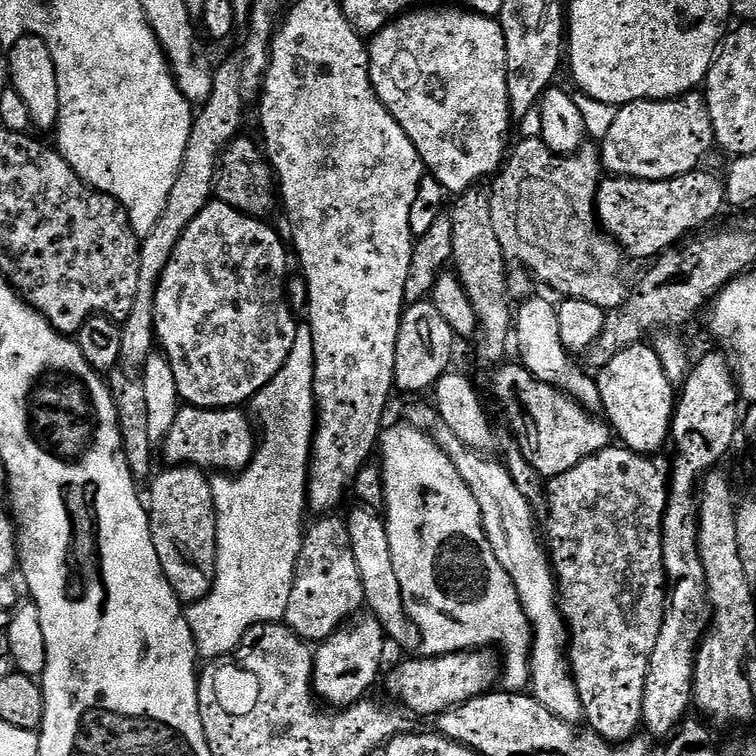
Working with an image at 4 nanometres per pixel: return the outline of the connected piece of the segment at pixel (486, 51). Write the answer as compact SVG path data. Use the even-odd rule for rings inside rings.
M424 6L403 13L375 33L371 40L367 50L372 89L394 122L406 130L406 138L414 142L414 150L418 150L427 175L436 179L448 194L469 192L484 182L487 176L495 177L506 159L508 127L514 124L508 97L506 38L499 19L481 16L459 6Z

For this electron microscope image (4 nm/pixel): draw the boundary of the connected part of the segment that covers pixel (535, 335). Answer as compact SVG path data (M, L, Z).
M527 299L514 316L514 340L520 343L520 356L524 367L534 373L542 382L561 388L569 396L579 397L580 388L588 384L589 373L575 364L573 357L564 351L562 338L558 334L557 305L548 300Z

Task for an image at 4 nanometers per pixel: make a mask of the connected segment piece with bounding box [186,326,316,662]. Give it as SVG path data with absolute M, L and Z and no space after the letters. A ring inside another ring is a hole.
M307 326L297 327L290 358L286 358L282 370L278 370L273 380L254 398L263 439L259 441L251 464L239 474L216 474L211 477L216 507L216 580L206 598L189 603L186 608L190 634L201 661L223 661L239 649L244 636L254 626L283 621L286 614L294 570L306 531L304 512L308 503L308 470L316 434L315 345L312 331Z

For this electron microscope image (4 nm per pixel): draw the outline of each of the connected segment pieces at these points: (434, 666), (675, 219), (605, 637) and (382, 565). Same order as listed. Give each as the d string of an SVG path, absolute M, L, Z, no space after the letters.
M492 650L451 652L446 656L419 658L420 660L404 659L408 660L402 661L388 676L388 692L396 699L393 701L403 705L413 717L435 718L449 708L457 708L475 696L493 691L502 676L501 657Z
M704 171L687 172L669 180L635 180L629 176L601 179L600 189L596 191L596 219L600 221L601 228L631 259L633 256L636 260L655 261L665 252L675 249L685 238L696 234L691 232L696 232L699 228L706 227L711 220L718 219L720 211L726 208L728 195L724 189L723 179L719 175L716 177L712 172Z
M609 446L603 448L598 454L592 455L588 459L584 459L574 466L572 470L568 470L564 474L553 476L549 479L546 486L546 513L548 512L548 536L546 532L546 538L548 541L548 552L552 562L552 570L556 576L556 582L558 585L558 603L560 605L560 613L564 615L564 622L570 629L570 659L572 662L572 675L576 678L576 685L578 686L578 694L582 698L582 706L584 707L584 720L586 721L587 727L591 731L599 734L603 740L608 740L611 744L622 744L626 740L631 740L641 731L642 718L643 718L643 696L646 694L647 676L650 674L651 656L654 654L654 648L658 645L659 632L662 630L664 612L666 605L666 589L669 587L670 581L667 574L664 572L663 566L663 554L662 554L662 532L664 530L664 516L665 510L668 504L668 480L660 472L659 468L650 460L647 455L643 453L630 451L628 448L623 446Z
M356 506L352 513L347 513L346 519L350 530L350 546L354 549L358 574L362 577L362 594L367 611L379 620L385 637L391 643L393 640L398 647L405 648L408 651L405 653L415 653L420 647L420 631L416 628L416 621L408 617L404 605L402 586L394 571L394 557L390 554L390 534L385 517L363 506Z

